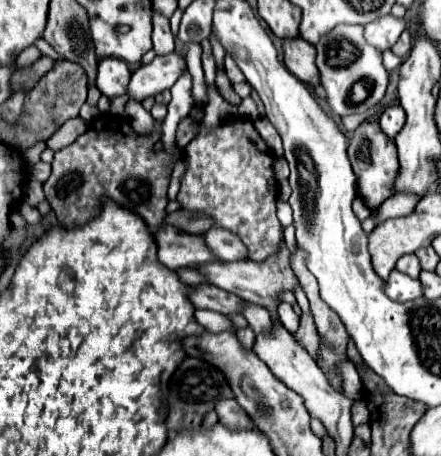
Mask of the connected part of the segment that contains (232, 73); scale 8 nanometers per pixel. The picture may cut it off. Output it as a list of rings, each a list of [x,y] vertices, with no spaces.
[[[230,55],[225,56],[224,65],[227,76],[232,83],[246,82],[245,76]]]

